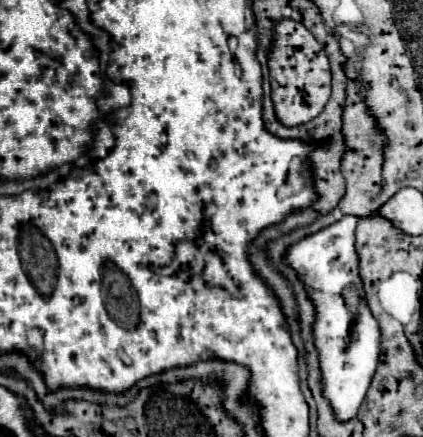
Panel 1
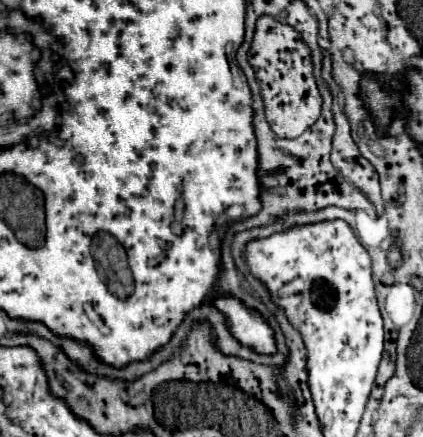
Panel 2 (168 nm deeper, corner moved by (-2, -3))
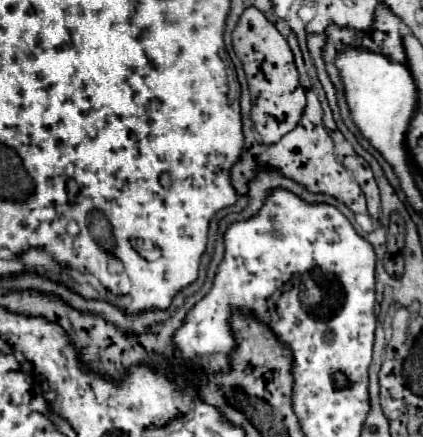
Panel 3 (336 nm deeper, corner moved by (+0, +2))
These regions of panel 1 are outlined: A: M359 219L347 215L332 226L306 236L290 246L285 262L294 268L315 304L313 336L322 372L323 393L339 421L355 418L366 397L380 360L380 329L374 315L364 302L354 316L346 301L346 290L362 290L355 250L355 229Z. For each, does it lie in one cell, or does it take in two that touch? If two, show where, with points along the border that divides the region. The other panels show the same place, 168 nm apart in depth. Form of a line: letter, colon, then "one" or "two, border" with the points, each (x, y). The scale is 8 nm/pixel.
A: one

